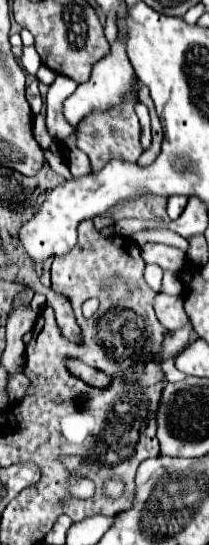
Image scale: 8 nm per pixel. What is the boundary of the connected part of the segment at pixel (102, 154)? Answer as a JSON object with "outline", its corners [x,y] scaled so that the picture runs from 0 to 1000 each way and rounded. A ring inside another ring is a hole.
{"outline":[[[598,187],[589,194],[512,202],[512,206],[445,206],[378,228],[368,268],[426,286],[445,316],[474,316],[541,290],[656,297],[656,290],[675,286],[675,279],[684,279],[675,261],[665,261],[675,231],[646,213],[636,194],[646,194],[646,187]]]}

